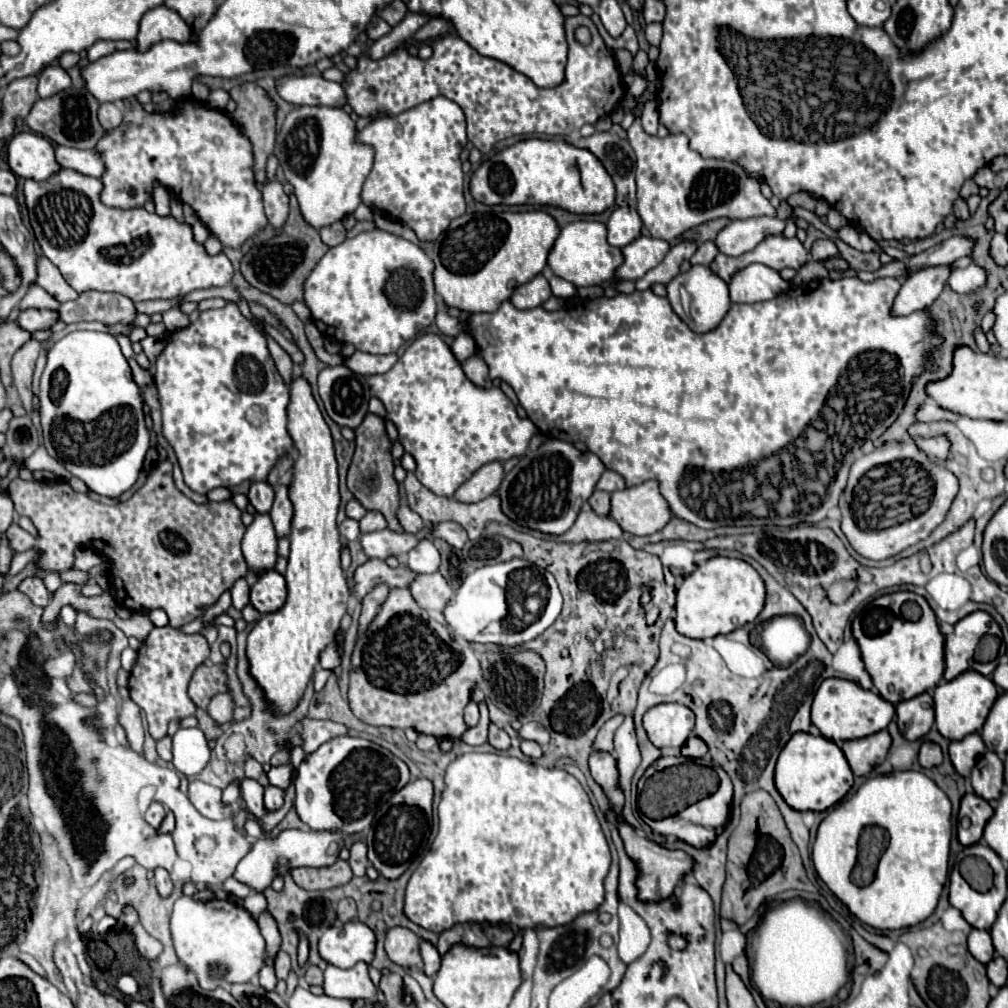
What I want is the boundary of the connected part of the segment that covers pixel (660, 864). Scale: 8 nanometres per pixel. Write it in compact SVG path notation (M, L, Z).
M620 823L618 831L620 831L622 839L624 839L626 853L636 861L636 865L640 869L640 877L636 881L636 887L640 891L638 897L642 901L662 901L662 899L668 899L674 893L678 879L684 877L692 869L692 859L684 851L670 851L670 849L666 849L662 845L656 845L656 843L648 841L646 837L640 837L628 823Z

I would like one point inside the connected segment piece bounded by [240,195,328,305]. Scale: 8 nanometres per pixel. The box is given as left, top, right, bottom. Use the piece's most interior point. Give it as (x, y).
(279, 266)

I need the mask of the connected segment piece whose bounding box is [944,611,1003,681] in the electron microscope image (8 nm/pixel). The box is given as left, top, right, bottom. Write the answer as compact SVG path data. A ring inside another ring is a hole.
M974 611L954 625L954 631L946 637L946 647L944 647L944 653L946 653L944 679L950 681L970 669L982 675L992 675L998 661L992 661L992 663L974 661L974 649L984 633L996 633L996 635L1000 633L998 638L1003 638L1000 625L986 611Z

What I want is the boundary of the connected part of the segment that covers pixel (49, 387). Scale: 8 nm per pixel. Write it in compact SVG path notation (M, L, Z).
M72 331L56 341L48 353L38 397L42 407L44 445L50 457L60 461L74 477L82 479L88 489L106 497L118 497L136 483L144 455L150 449L150 433L144 421L144 399L140 387L134 383L130 365L110 333Z

